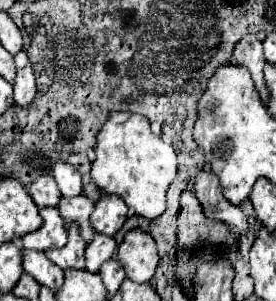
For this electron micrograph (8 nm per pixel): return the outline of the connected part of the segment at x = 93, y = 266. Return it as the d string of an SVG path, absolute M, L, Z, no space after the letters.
M96 234L94 240L92 240L92 244L86 248L86 270L98 274L100 272L100 266L108 258L112 258L114 252L116 252L114 238L104 236L104 234Z

